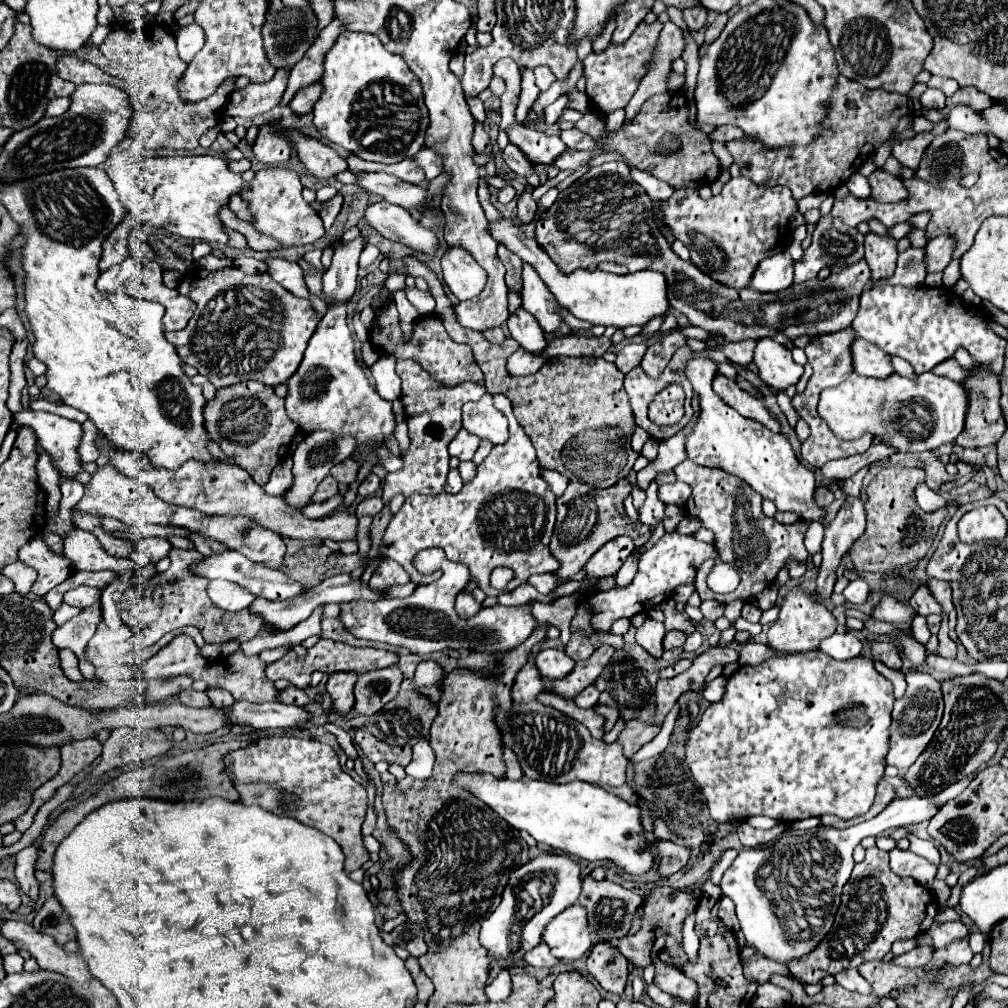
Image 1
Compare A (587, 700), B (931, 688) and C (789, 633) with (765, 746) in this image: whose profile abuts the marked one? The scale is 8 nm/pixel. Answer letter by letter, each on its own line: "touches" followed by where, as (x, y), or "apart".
A: apart
B: touches (889, 732)
C: touches (798, 652)

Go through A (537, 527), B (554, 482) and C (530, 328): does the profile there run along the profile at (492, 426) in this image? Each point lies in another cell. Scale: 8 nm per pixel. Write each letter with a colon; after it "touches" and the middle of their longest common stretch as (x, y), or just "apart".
A: touches (505, 417)
B: apart
C: apart

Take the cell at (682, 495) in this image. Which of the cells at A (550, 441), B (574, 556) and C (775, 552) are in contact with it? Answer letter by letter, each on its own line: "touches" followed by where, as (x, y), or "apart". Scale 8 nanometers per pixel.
A: apart
B: apart
C: touches (689, 487)

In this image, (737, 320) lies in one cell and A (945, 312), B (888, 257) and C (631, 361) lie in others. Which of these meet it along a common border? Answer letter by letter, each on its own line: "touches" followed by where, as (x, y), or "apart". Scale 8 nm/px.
A: touches (859, 306)
B: touches (869, 269)
C: apart

